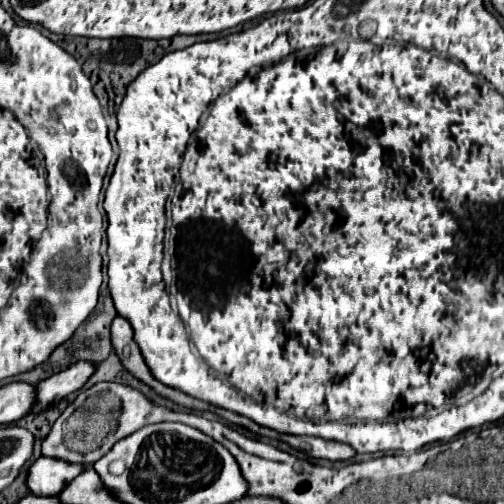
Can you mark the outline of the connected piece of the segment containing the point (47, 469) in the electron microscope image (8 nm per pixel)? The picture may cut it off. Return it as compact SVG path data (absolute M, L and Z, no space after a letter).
M42 456L28 468L26 486L34 496L58 496L82 470L84 468L76 468L74 464Z

